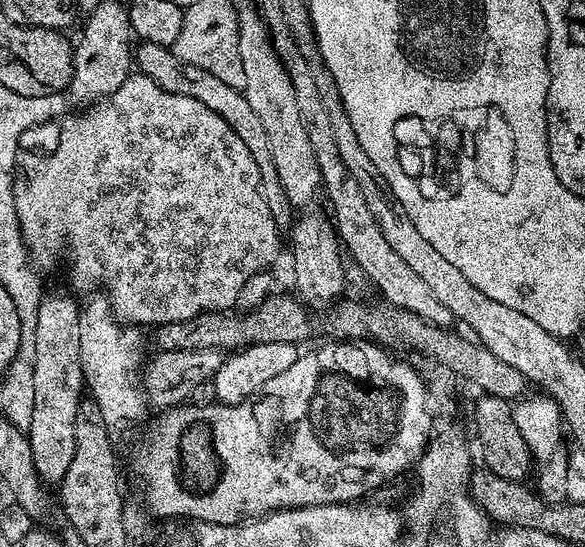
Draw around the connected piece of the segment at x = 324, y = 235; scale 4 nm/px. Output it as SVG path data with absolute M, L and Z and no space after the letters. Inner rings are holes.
M309 209L304 212L305 215L296 220L291 228L291 236L293 235L293 279L297 282L296 294L310 308L325 307L332 299L337 298L341 290L345 287L345 271L341 265L343 260L343 248L340 239L337 238L337 233L333 225L332 218L328 214L320 215L319 212Z

